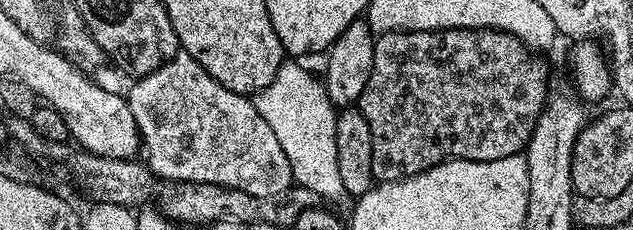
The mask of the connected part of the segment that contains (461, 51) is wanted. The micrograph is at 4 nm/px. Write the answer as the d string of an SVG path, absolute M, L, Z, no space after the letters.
M431 29L430 31L405 31L402 33L381 33L375 38L374 47L374 67L370 71L370 79L366 79L366 87L362 91L358 102L358 108L362 115L366 115L366 123L370 123L370 139L374 139L374 167L372 176L377 182L401 181L407 177L417 177L422 171L430 167L440 165L444 161L459 159L461 161L493 161L494 159L506 159L515 153L523 154L525 152L528 140L532 138L532 128L536 125L536 120L540 118L545 101L548 99L550 86L548 86L548 65L542 58L536 57L535 52L529 50L528 46L520 41L513 33L506 33L503 29Z

